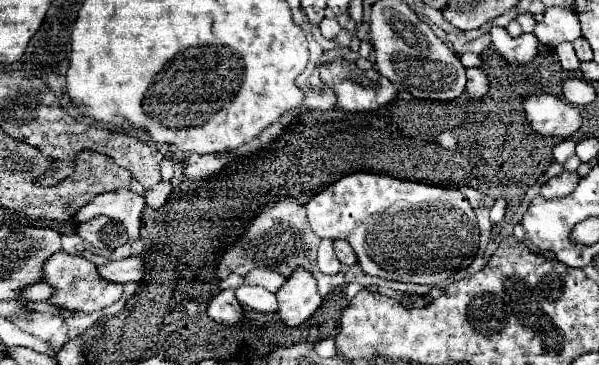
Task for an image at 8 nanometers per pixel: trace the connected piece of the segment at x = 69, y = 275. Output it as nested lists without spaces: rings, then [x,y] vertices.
[[[66,251],[54,253],[50,257],[50,261],[44,265],[44,281],[56,289],[50,303],[56,307],[72,309],[72,311],[84,311],[84,313],[100,311],[100,309],[112,305],[114,301],[118,301],[122,295],[122,285],[100,281],[100,277],[96,277],[94,263],[90,263],[88,259],[84,259],[80,255],[68,255]]]

